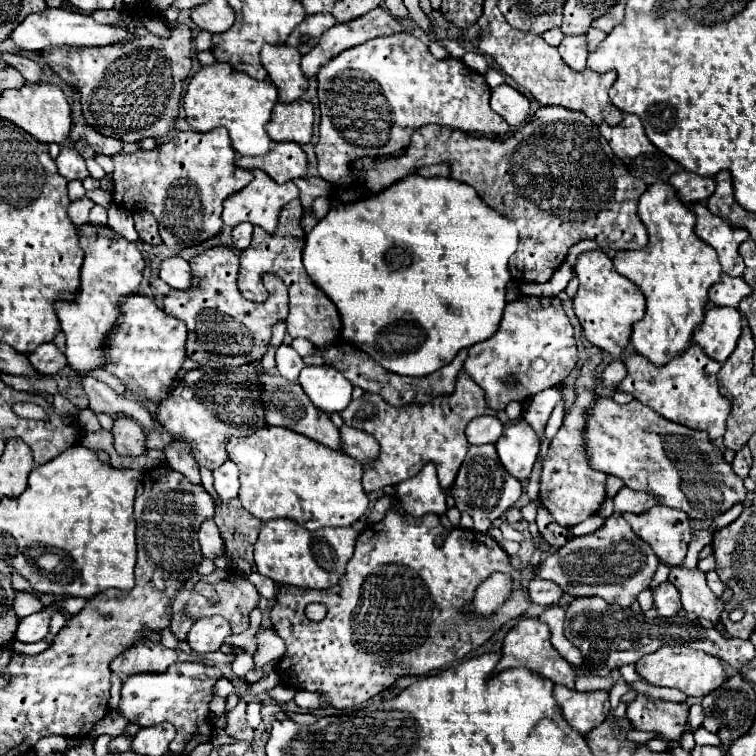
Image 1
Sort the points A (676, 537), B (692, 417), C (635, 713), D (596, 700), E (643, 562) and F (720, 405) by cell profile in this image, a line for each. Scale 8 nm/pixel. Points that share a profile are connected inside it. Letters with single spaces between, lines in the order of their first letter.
A
B F
C
D
E

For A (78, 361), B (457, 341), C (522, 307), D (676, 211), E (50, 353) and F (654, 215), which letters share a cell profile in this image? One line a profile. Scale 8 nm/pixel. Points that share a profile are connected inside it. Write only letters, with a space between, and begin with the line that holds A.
A
B
C
D F
E

